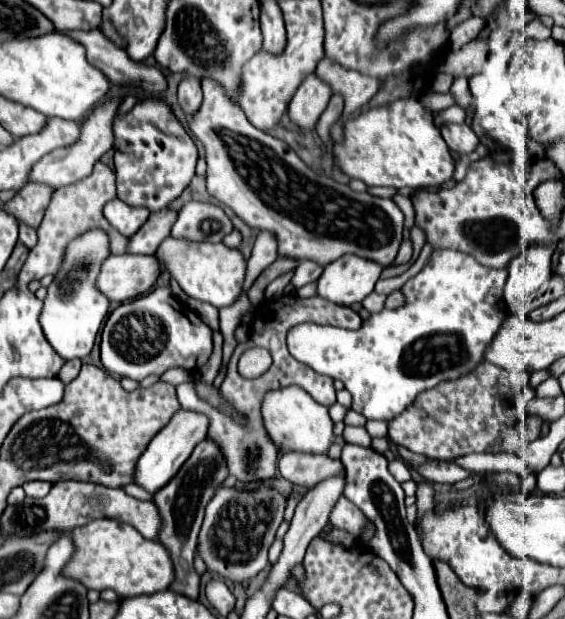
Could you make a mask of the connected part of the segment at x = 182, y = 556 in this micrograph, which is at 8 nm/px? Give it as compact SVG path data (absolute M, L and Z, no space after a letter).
M202 440L194 448L192 456L184 462L182 470L172 478L172 482L168 482L168 486L164 486L164 490L154 494L154 502L160 510L162 524L164 524L158 540L170 552L174 570L176 570L176 580L170 586L170 590L174 590L182 596L188 596L192 600L196 600L200 594L200 574L194 570L192 560L194 560L194 552L198 546L198 532L200 532L200 526L204 520L204 508L210 502L210 498L214 496L216 486L226 476L228 476L228 470L226 470L226 462L224 462L220 450L216 448L214 442Z

